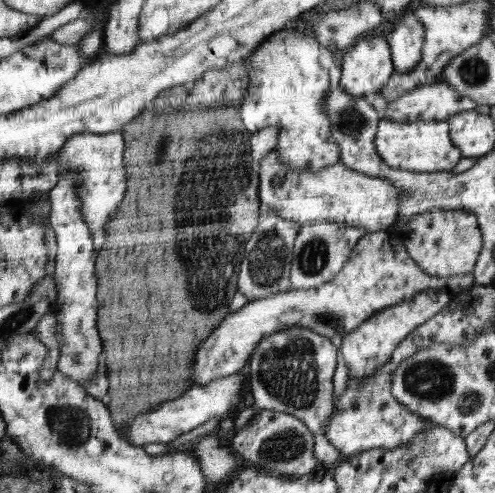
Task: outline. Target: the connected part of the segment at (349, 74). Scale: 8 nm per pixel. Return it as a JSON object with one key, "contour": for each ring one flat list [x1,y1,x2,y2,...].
{"contour":[[379,36,360,39,345,53,339,86,353,97,370,97,386,85,395,72,391,45]]}

